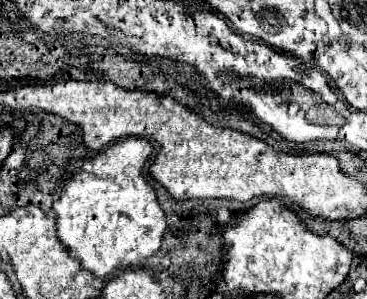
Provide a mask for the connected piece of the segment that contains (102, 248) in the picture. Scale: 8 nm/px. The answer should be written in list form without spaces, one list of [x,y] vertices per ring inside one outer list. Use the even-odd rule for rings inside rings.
[[[125,139],[117,141],[105,151],[89,157],[77,159],[73,175],[67,179],[61,193],[57,193],[53,211],[57,219],[57,239],[67,249],[71,257],[81,263],[81,269],[91,271],[95,277],[109,281],[117,277],[121,271],[131,267],[141,267],[145,259],[157,255],[161,247],[161,239],[165,233],[165,215],[157,203],[155,191],[147,185],[141,167],[145,165],[147,157],[151,157],[151,145],[145,139]]]

